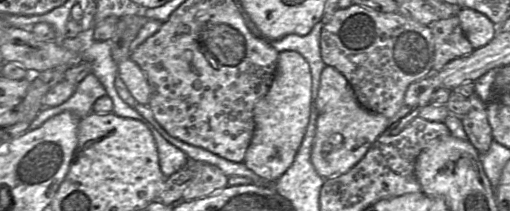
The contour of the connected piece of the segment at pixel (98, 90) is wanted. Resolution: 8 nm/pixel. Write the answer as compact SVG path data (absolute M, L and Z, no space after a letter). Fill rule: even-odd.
M90 73L76 86L74 94L64 103L53 107L44 107L29 124L27 130L32 131L49 118L65 111L70 111L82 119L93 112L96 100L105 95L107 92L102 83L94 74Z

